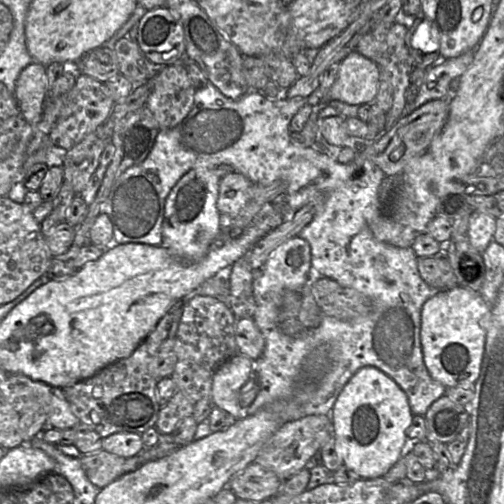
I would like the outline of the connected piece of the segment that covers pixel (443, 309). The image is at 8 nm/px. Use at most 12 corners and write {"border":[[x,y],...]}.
{"border":[[460,286],[421,311],[431,377],[474,388],[491,305]]}

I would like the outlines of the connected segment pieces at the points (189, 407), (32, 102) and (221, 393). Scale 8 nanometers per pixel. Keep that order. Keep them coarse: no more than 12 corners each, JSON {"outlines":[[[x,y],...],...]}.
{"outlines":[[[177,390],[159,410],[155,426],[170,435],[195,402]],[[32,62],[16,80],[15,98],[34,129],[41,121],[48,79]],[[238,353],[213,375],[215,407],[239,419],[254,361]]]}

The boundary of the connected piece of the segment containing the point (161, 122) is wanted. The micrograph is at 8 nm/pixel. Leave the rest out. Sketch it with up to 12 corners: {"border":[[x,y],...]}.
{"border":[[185,63],[158,71],[145,107],[160,130],[192,109]]}

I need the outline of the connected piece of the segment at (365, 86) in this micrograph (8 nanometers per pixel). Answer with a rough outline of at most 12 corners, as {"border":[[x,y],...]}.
{"border":[[352,51],[326,98],[358,106],[375,101],[381,72]]}

